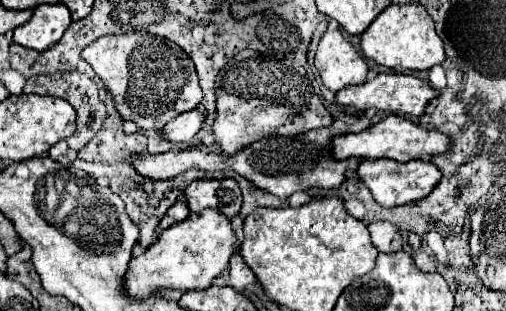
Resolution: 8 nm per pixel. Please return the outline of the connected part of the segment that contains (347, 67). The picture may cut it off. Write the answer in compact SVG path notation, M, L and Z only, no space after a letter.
M327 30L315 54L315 68L331 92L351 84L363 84L369 72L365 58L349 44L339 30Z

